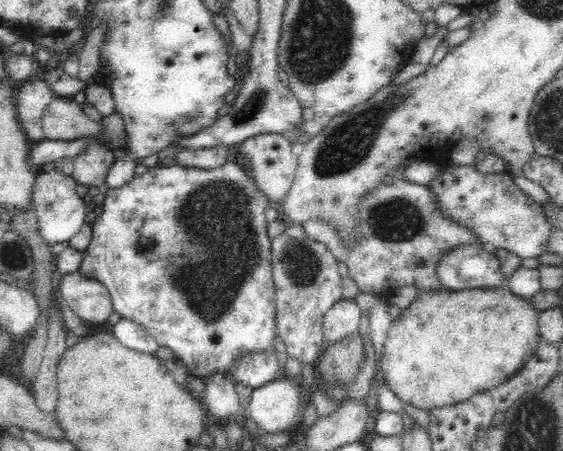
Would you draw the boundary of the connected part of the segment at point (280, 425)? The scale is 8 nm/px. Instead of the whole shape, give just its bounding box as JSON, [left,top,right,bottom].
[246,375,303,433]

